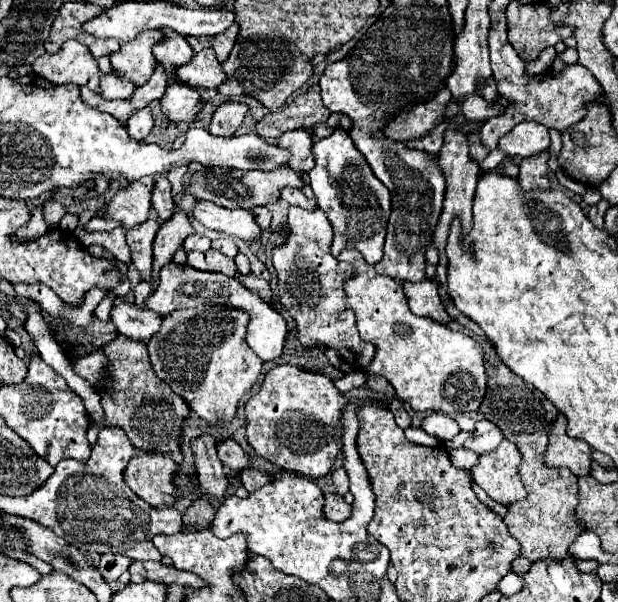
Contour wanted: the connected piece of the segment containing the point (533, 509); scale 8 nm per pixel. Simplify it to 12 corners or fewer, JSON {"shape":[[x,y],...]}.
{"shape":[[504,363],[480,411],[522,453],[504,523],[528,561],[568,555],[578,483],[544,465],[558,409]]}

